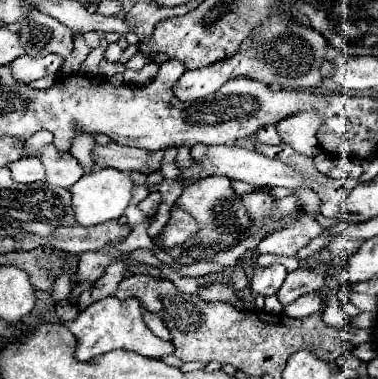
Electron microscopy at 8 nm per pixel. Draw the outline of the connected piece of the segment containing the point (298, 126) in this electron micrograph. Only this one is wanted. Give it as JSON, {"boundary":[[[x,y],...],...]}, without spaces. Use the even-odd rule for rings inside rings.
{"boundary":[[[306,111],[306,113],[298,113],[282,119],[276,125],[276,129],[282,143],[290,145],[296,153],[306,157],[316,157],[320,153],[320,147],[316,141],[316,131],[320,125],[322,125],[322,117]]]}

